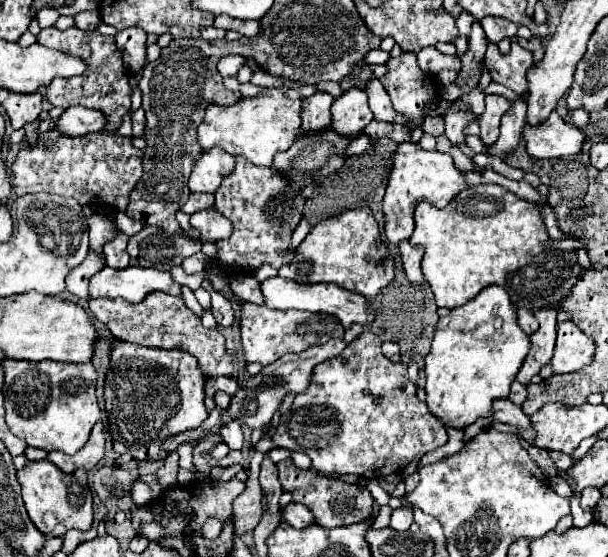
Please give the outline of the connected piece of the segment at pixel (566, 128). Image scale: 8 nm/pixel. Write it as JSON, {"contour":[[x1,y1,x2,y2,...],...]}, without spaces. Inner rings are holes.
{"contour":[[557,112,545,120,545,126,525,126,523,136,527,140,527,152,533,158,575,156,581,154,581,148,587,140,577,126,567,124]]}

